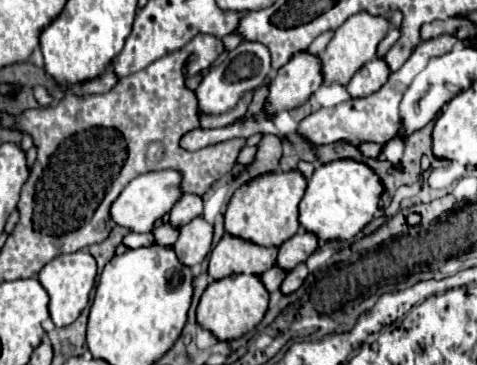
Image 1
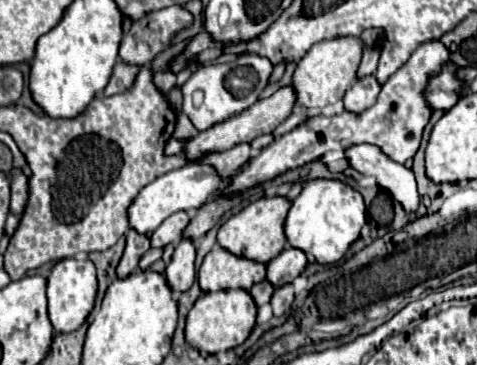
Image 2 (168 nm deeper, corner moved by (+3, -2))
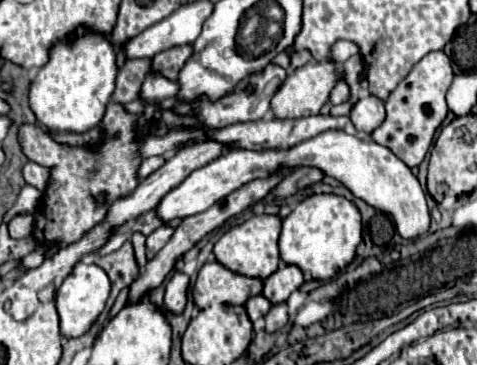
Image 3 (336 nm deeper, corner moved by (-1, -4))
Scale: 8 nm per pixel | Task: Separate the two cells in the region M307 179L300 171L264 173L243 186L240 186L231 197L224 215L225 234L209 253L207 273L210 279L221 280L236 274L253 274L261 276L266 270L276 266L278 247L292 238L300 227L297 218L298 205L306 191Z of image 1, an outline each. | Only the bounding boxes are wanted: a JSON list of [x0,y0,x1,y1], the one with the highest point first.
[[225,171,307,247],[207,233,278,280]]

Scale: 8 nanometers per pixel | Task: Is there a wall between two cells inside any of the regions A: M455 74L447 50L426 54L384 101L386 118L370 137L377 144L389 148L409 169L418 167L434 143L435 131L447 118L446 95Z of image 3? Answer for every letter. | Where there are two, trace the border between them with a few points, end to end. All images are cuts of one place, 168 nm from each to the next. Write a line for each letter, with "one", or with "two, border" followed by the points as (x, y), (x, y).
A: one

